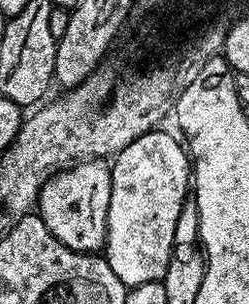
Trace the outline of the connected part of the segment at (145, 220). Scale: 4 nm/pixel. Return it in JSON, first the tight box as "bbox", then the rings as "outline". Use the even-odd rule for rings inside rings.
{"bbox":[104,131,192,286],"outline":[[[162,131],[136,138],[112,160],[112,202],[108,204],[104,259],[112,266],[112,274],[127,286],[161,280],[168,270],[176,220],[192,188],[192,161],[183,141]]]}

